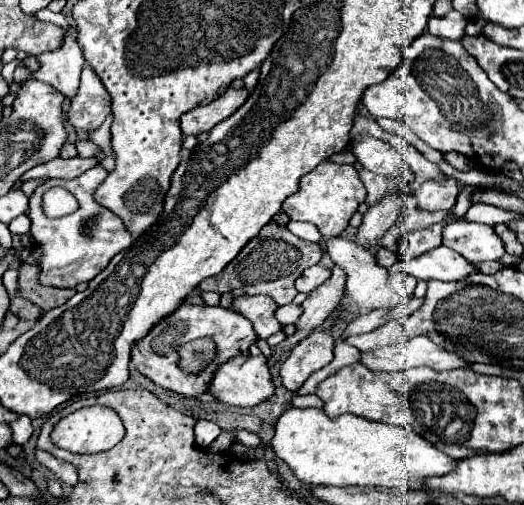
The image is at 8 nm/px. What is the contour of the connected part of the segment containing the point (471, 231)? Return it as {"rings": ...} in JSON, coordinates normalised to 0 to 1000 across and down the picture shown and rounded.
{"rings":[[[870,438],[851,446],[847,485],[905,521],[950,517],[966,501],[958,473],[943,461],[935,446],[920,442]]]}

